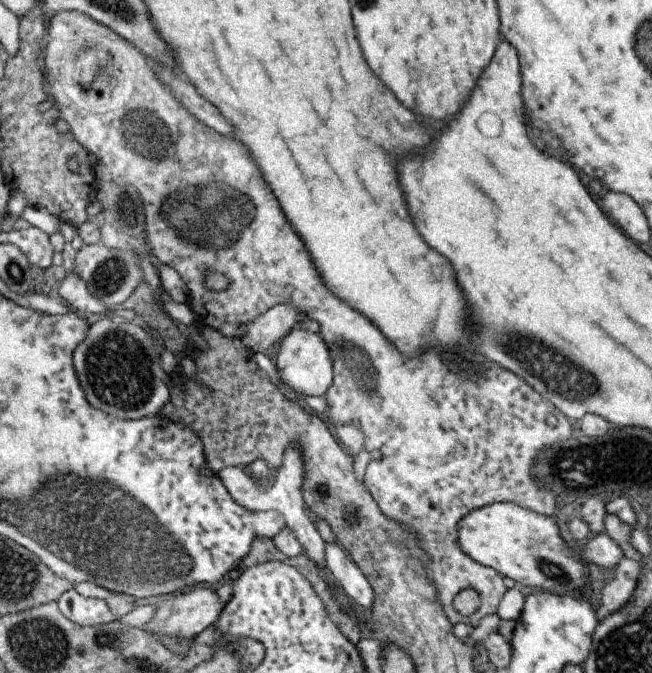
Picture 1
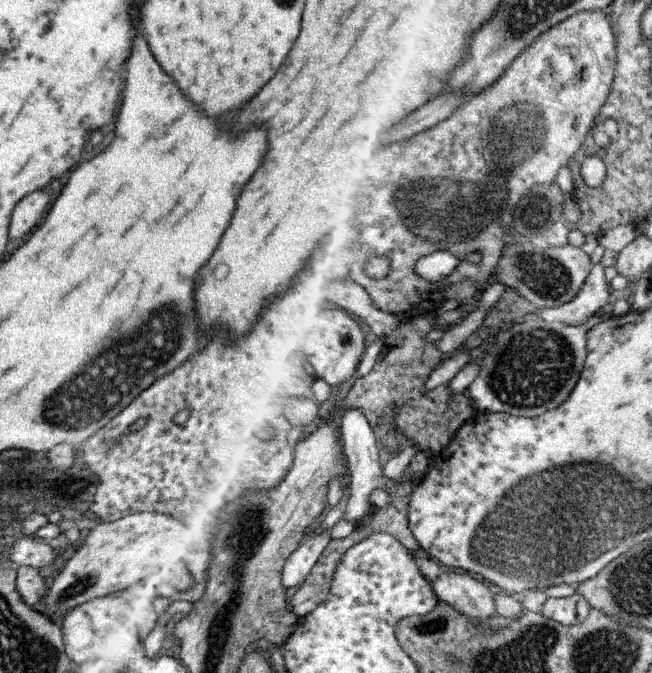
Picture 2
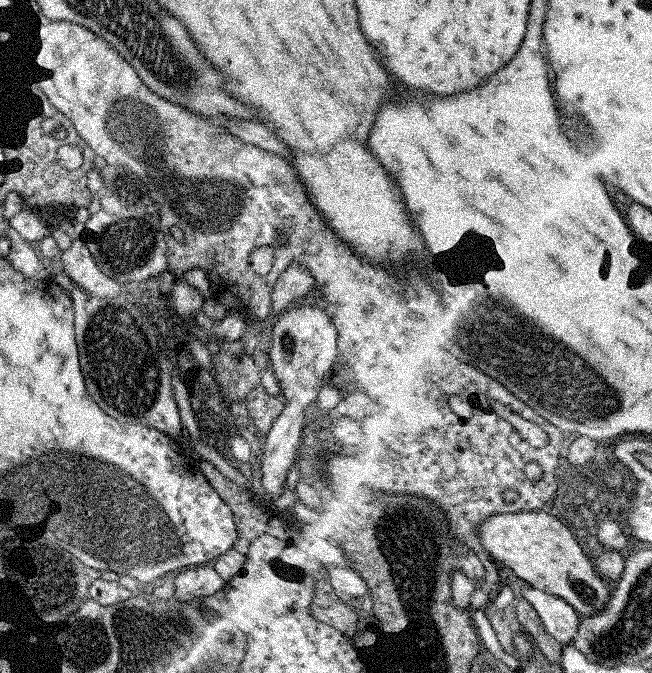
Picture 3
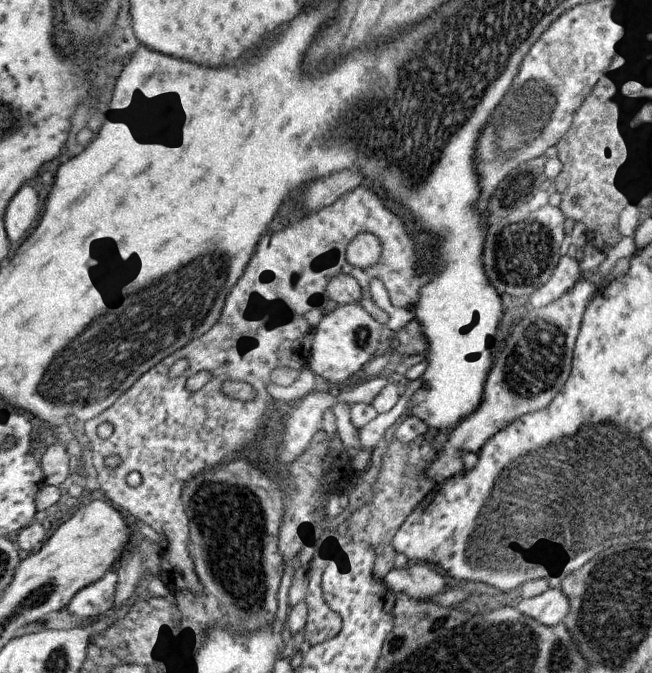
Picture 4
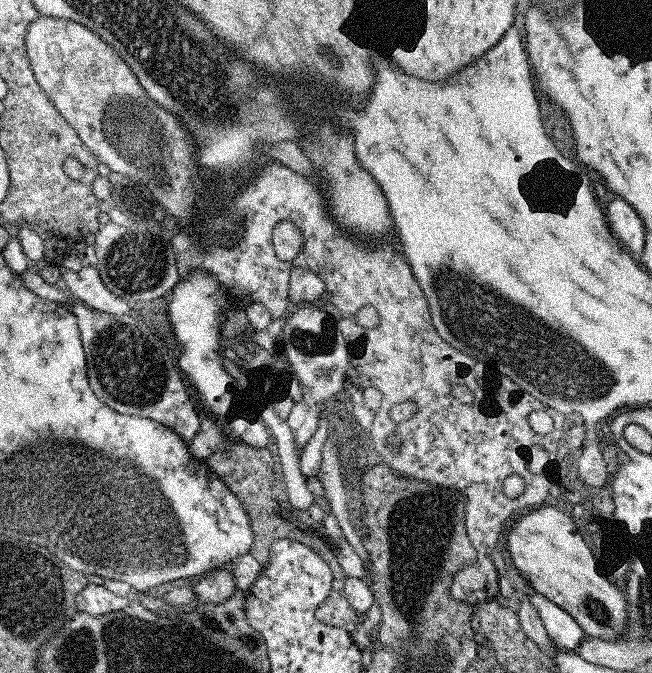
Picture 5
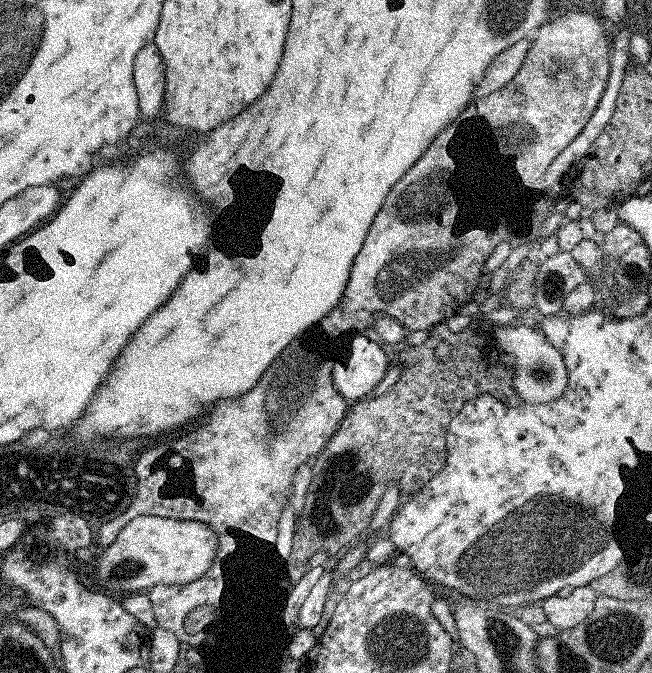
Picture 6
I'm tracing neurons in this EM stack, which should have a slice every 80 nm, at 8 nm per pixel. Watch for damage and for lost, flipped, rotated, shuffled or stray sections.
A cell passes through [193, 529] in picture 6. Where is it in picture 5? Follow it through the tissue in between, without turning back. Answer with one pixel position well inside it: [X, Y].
[546, 551]

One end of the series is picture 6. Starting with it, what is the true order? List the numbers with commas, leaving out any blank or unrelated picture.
6, 1, 2, 3, 5, 4

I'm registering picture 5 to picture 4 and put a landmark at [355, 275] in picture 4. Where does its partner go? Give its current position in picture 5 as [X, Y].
[300, 263]

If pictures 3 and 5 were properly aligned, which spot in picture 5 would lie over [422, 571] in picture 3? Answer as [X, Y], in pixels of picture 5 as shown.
[418, 569]

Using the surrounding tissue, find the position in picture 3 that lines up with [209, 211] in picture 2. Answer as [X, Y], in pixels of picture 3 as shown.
[439, 200]

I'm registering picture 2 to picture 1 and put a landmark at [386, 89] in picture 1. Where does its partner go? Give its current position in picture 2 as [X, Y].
[261, 93]

